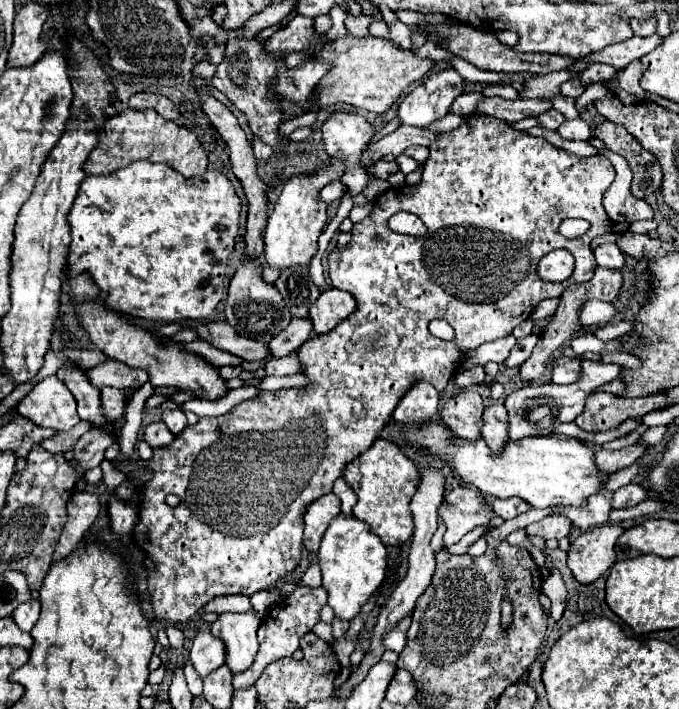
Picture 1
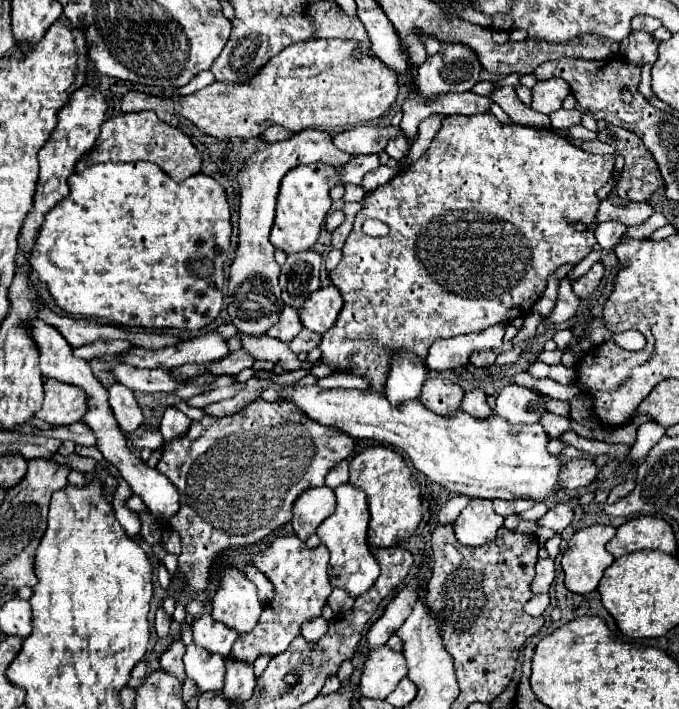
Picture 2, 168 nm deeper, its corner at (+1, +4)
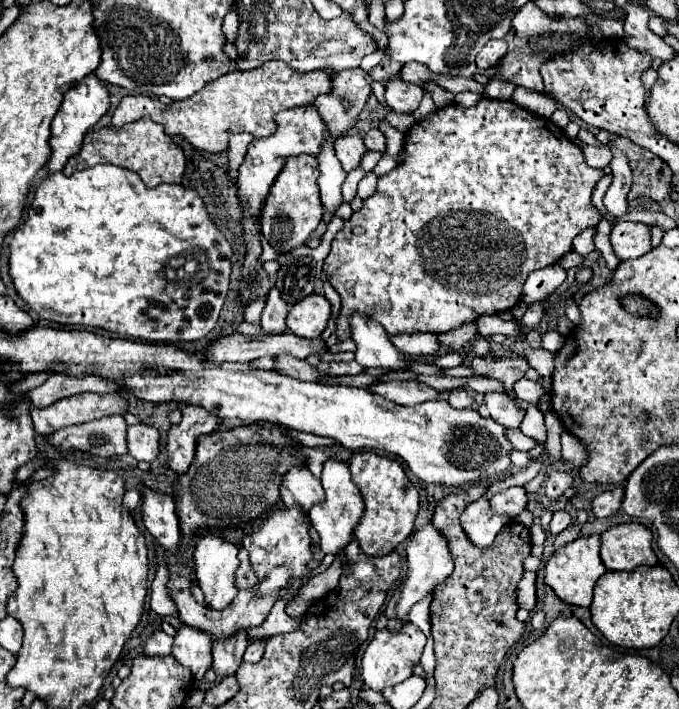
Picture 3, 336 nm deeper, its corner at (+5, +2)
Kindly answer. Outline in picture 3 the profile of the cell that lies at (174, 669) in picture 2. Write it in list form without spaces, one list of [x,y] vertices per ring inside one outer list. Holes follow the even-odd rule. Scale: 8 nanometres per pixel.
[[[153,631],[145,641],[145,653],[147,655],[169,655],[173,647],[173,637],[165,635],[163,631]]]

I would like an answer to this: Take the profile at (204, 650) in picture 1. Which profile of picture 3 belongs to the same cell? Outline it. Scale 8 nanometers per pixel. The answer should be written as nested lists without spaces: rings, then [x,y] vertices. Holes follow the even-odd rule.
[[[275,567],[263,581],[257,581],[257,585],[253,585],[249,591],[239,591],[235,601],[221,611],[215,609],[207,609],[205,605],[197,603],[191,595],[191,581],[187,581],[187,577],[183,575],[169,575],[169,583],[167,583],[167,591],[171,595],[171,599],[175,601],[177,609],[179,609],[179,617],[183,621],[187,621],[191,627],[197,627],[201,631],[207,631],[211,635],[211,639],[227,639],[231,635],[235,635],[239,629],[251,629],[261,625],[267,615],[271,613],[271,607],[275,605],[275,601],[281,595],[281,589],[285,589],[291,581],[291,569],[287,567]]]

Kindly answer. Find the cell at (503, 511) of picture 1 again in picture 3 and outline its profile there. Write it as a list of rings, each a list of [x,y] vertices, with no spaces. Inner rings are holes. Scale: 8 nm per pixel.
[[[509,487],[501,493],[495,493],[495,497],[491,497],[491,509],[499,515],[511,515],[517,517],[525,507],[527,507],[527,493],[523,487]]]

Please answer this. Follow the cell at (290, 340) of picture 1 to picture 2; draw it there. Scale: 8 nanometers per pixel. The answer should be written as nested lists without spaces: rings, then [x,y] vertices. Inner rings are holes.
[[[285,305],[279,321],[271,327],[271,331],[267,331],[267,335],[281,339],[283,343],[291,343],[291,339],[297,337],[301,333],[301,329],[303,329],[303,325],[301,325],[301,319],[299,319],[299,311]]]

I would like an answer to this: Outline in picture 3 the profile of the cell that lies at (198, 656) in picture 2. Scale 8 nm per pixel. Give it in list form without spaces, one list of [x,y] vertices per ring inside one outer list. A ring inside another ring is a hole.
[[[181,623],[177,627],[177,633],[173,637],[173,657],[191,669],[193,677],[197,681],[203,679],[205,671],[211,667],[211,637],[207,633],[197,633],[197,629],[191,629],[187,623]]]

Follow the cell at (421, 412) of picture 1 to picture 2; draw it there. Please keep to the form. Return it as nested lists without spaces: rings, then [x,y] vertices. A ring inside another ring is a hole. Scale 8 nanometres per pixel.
[[[403,351],[395,355],[385,383],[385,395],[389,403],[393,407],[401,407],[407,401],[417,401],[427,375],[427,367],[423,367],[421,359],[415,357],[413,353]]]

